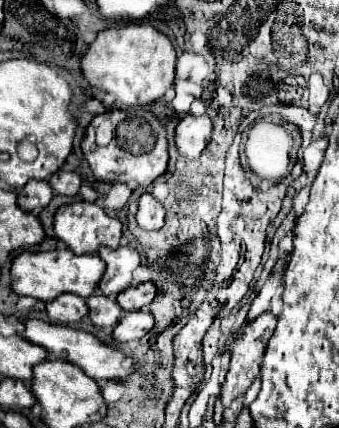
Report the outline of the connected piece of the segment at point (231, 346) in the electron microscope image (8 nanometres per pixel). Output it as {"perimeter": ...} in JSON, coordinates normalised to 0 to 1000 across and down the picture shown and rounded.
{"perimeter":[[[785,724],[761,743],[749,743],[743,752],[714,757],[696,776],[684,776],[673,785],[673,794],[667,794],[667,822],[678,822],[678,864],[673,864],[667,888],[661,888],[655,907],[649,907],[649,935],[655,935],[661,953],[673,953],[690,930],[714,925],[743,902],[749,883],[761,879],[767,846],[773,846],[779,822],[785,822],[785,804],[791,804],[796,785],[802,785],[802,776],[814,766],[814,748],[820,743],[796,724]]]}

